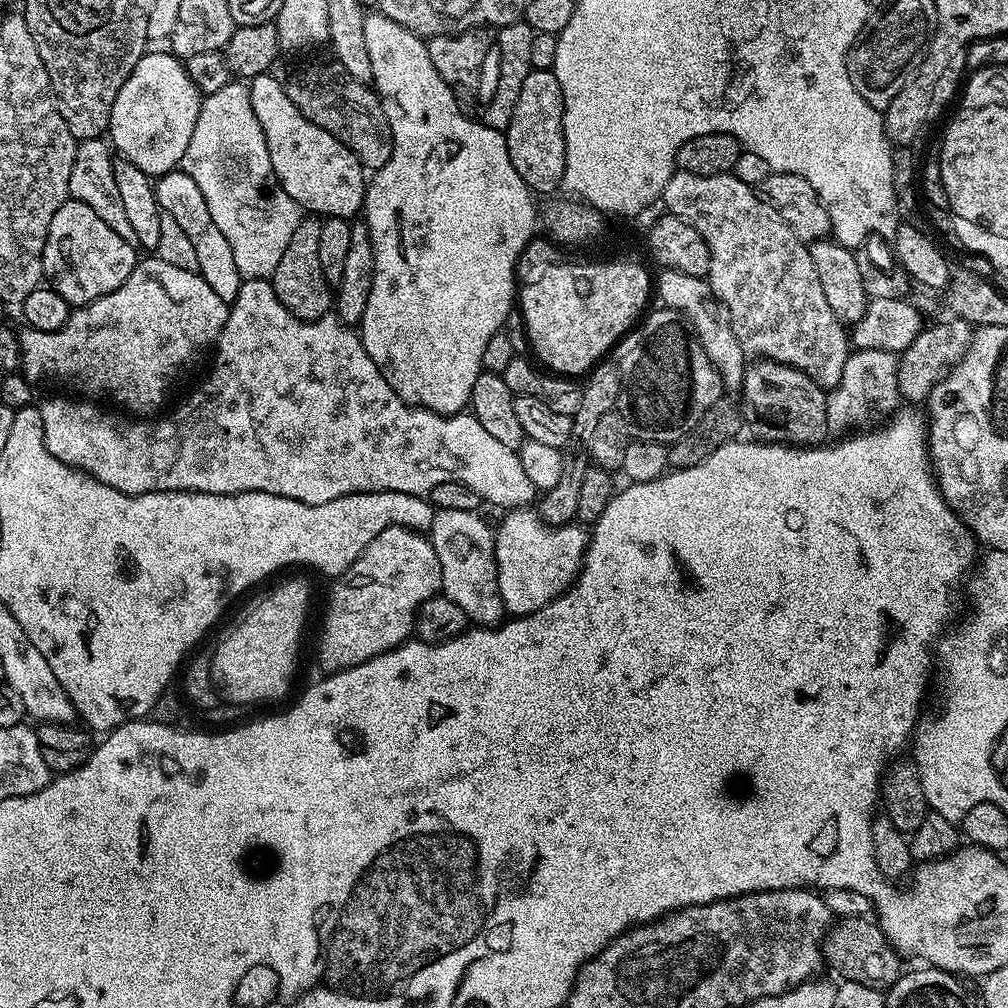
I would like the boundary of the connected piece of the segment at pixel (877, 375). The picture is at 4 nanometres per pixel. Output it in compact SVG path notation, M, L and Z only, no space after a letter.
M873 348L849 351L846 366L842 366L840 385L828 392L826 414L829 429L833 433L844 434L849 430L860 430L871 425L876 422L871 422L871 420L876 420L879 416L891 417L898 408L896 400L901 399L898 386L899 365L900 362L895 352L874 350Z

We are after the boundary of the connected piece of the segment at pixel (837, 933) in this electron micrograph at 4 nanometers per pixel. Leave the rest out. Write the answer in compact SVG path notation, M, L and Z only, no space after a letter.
M850 918L833 923L822 945L822 960L840 975L841 981L862 982L862 986L881 990L891 988L902 975L901 954L887 940L879 925L868 918Z

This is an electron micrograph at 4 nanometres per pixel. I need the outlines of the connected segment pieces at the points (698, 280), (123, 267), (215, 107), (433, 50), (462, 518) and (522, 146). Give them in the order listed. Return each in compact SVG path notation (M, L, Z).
M665 268L659 274L661 276L657 275L654 280L655 295L660 295L659 303L684 315L702 350L706 350L706 358L714 362L725 389L739 390L744 381L746 357L742 346L738 346L738 338L734 338L734 328L730 326L727 308L716 299L705 277L682 274L673 268Z
M69 199L58 206L58 214L50 222L44 247L44 275L47 283L69 306L89 304L122 286L134 270L138 252L133 245L118 238L90 206Z
M229 82L222 90L214 90L214 94L201 99L194 132L179 167L202 190L214 226L222 230L226 242L230 242L230 250L234 250L240 277L244 280L272 277L286 246L290 246L294 230L298 230L302 209L282 190L272 173L270 152L262 126L254 118L247 83Z
M487 27L469 28L467 32L450 36L433 36L427 41L426 51L430 54L430 62L434 62L434 70L438 70L446 86L450 86L456 101L465 112L476 114L488 105L498 86L500 55L495 31Z
M436 510L432 513L430 539L434 546L434 554L438 554L438 562L442 562L442 592L450 598L450 602L458 602L467 614L469 621L476 626L495 626L505 619L504 603L498 594L498 578L496 577L496 559L494 546L496 538L493 525L487 524L480 517L479 511L470 510Z
M533 70L526 74L526 82L522 85L522 94L518 94L518 106L514 106L514 118L510 118L506 135L510 162L514 162L514 170L518 170L529 190L539 194L552 192L563 185L566 170L564 99L555 72Z

